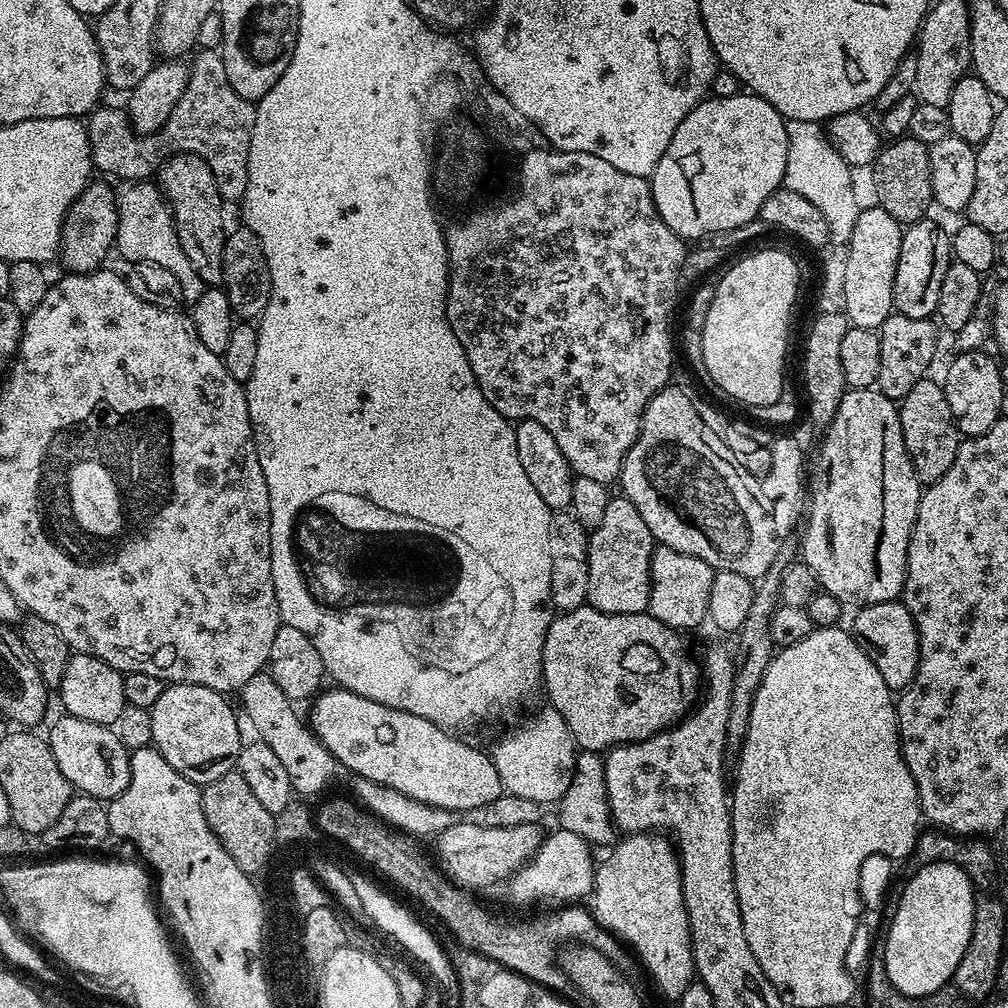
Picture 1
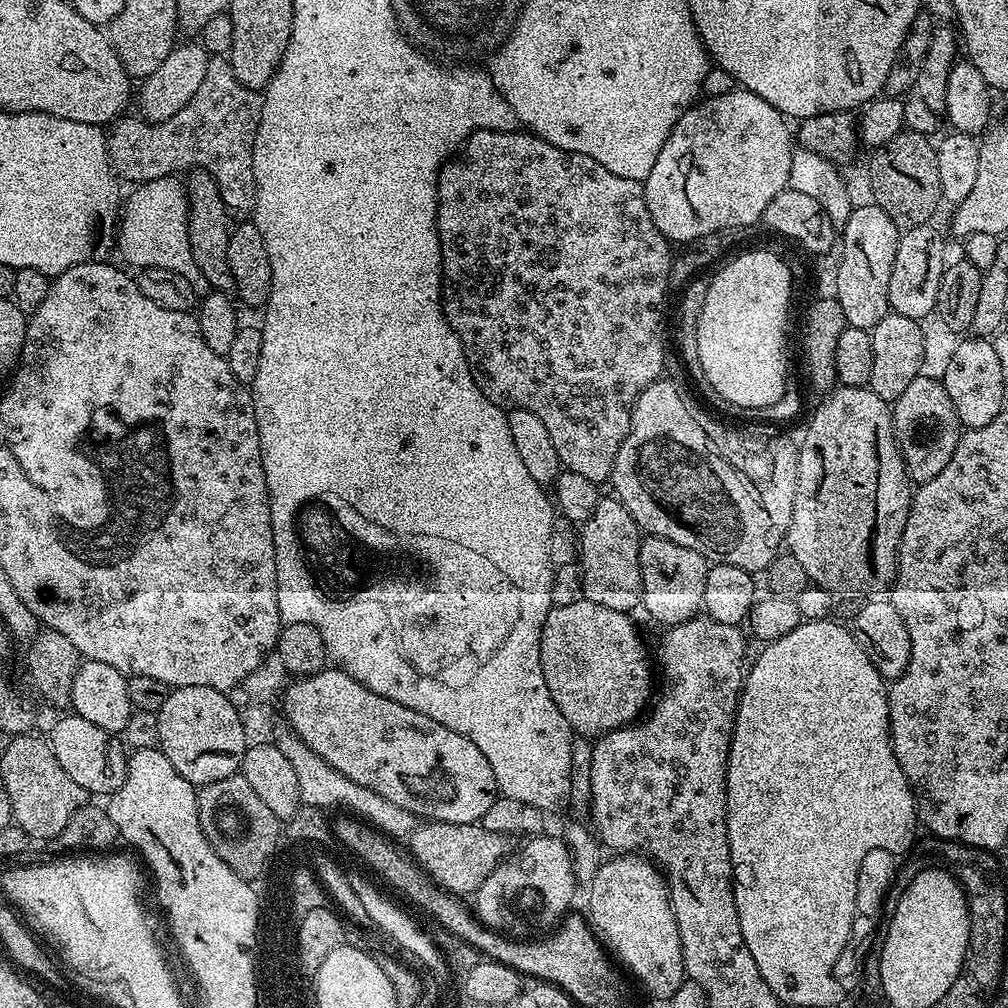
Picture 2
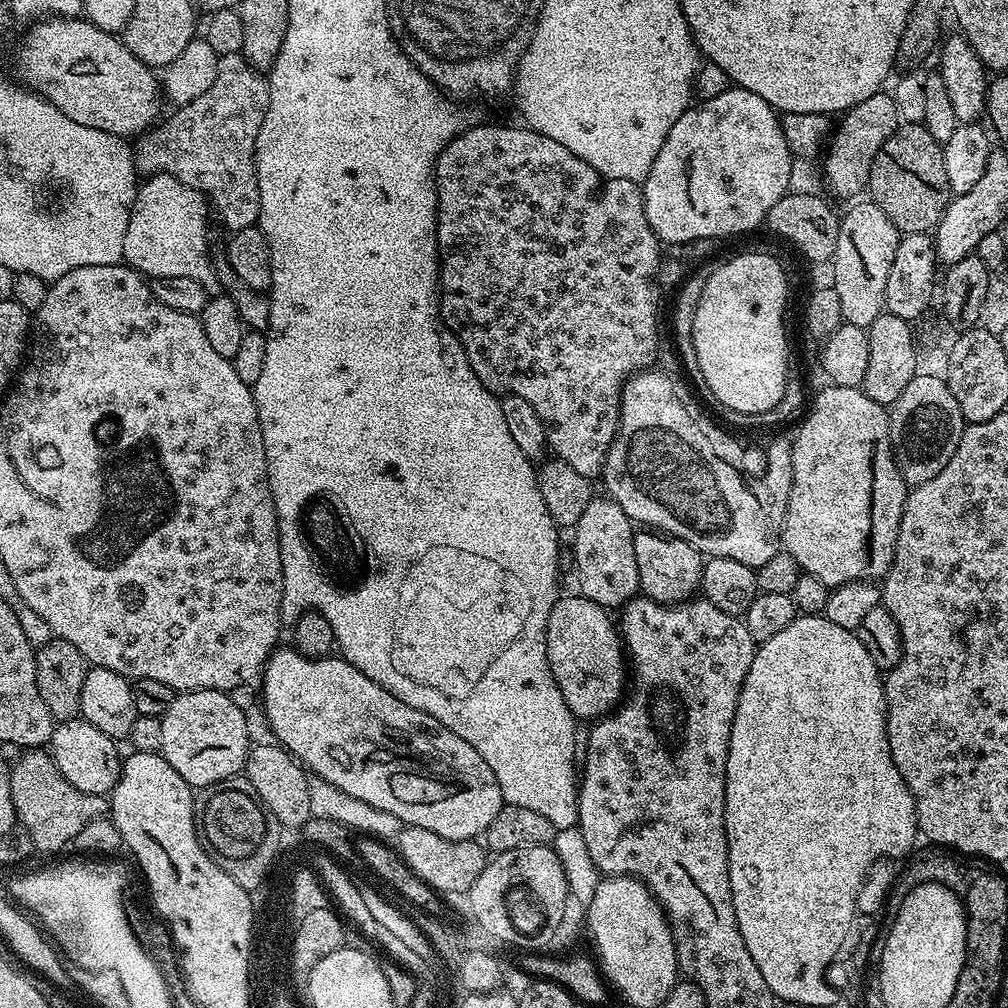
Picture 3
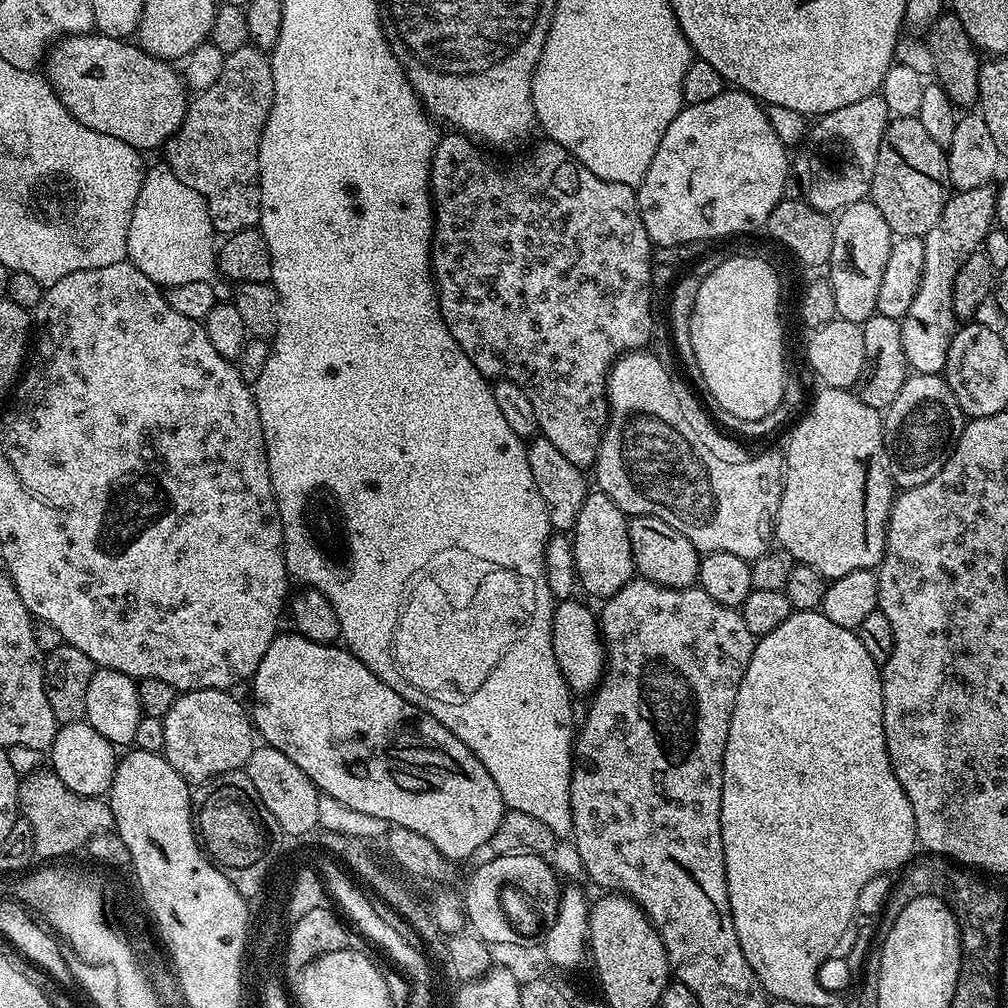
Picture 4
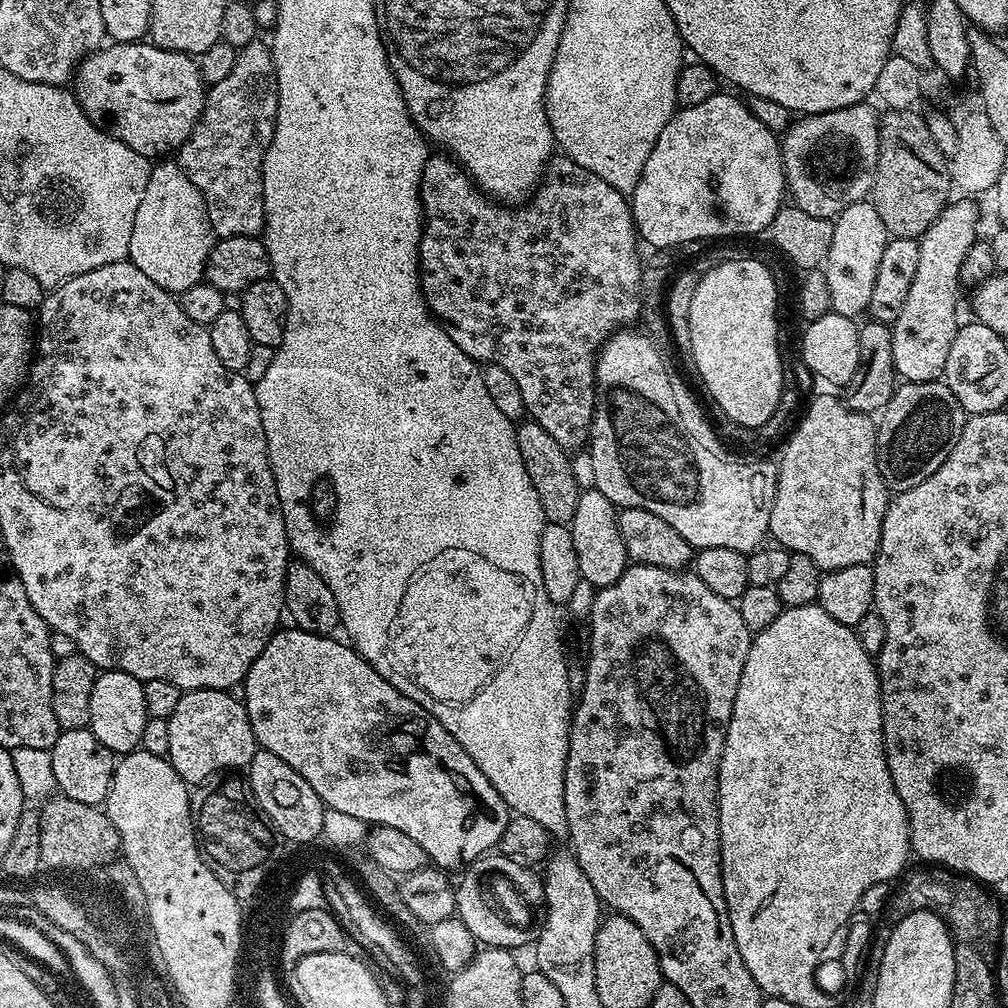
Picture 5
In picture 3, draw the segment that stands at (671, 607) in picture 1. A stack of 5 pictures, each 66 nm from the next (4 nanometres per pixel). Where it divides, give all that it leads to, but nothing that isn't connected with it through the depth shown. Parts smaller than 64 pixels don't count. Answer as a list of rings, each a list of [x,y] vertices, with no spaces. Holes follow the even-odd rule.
[[[656,530],[634,531],[634,562],[638,562],[640,592],[659,604],[683,604],[700,592],[705,557],[690,542]]]

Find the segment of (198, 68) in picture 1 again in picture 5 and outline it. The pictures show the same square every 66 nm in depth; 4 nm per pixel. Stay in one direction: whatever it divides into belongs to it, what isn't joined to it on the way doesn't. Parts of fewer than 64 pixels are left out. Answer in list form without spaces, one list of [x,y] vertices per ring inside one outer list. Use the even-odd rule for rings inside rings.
[[[263,39],[249,42],[236,53],[234,70],[207,89],[204,112],[194,126],[191,136],[178,149],[180,169],[198,186],[208,204],[208,221],[217,237],[255,236],[264,232],[264,183],[262,166],[268,144],[274,134],[278,94],[276,93],[276,63],[272,61],[272,49]]]

